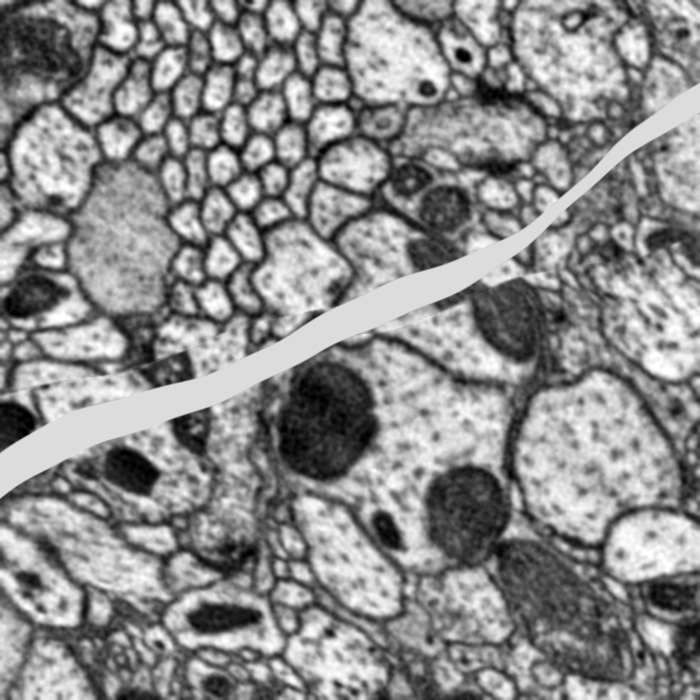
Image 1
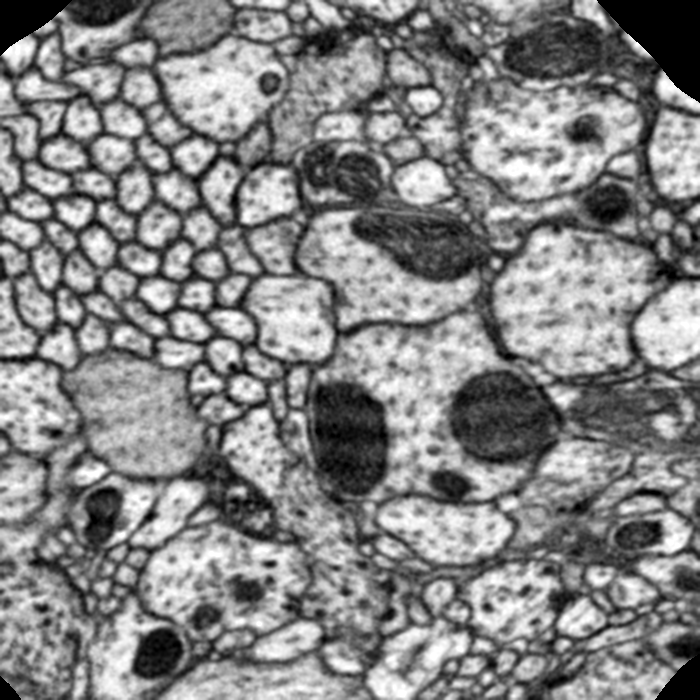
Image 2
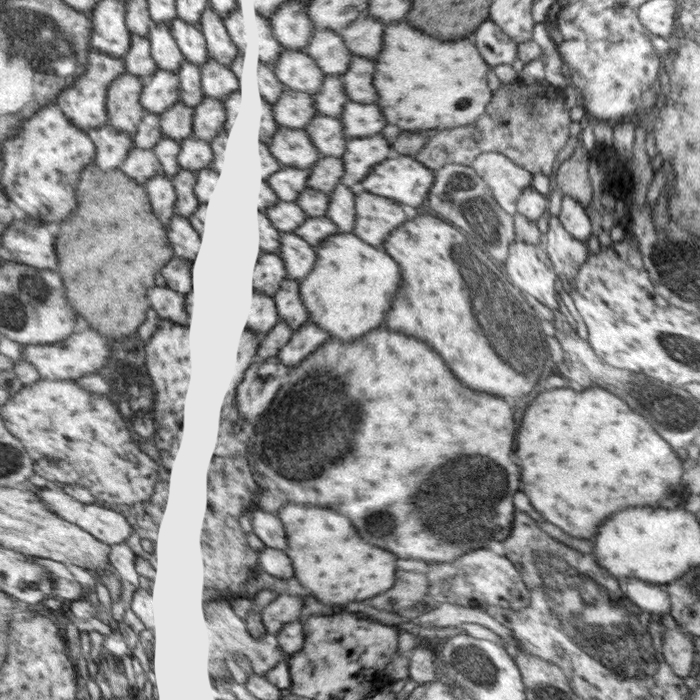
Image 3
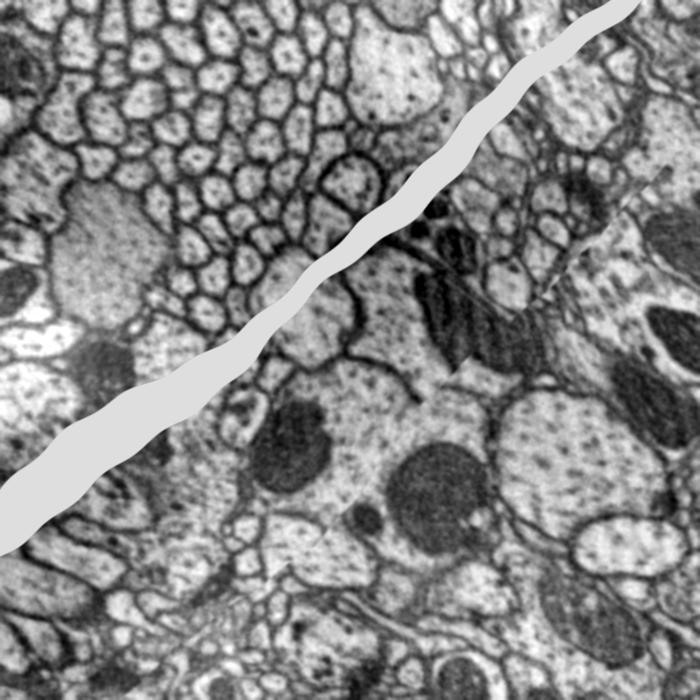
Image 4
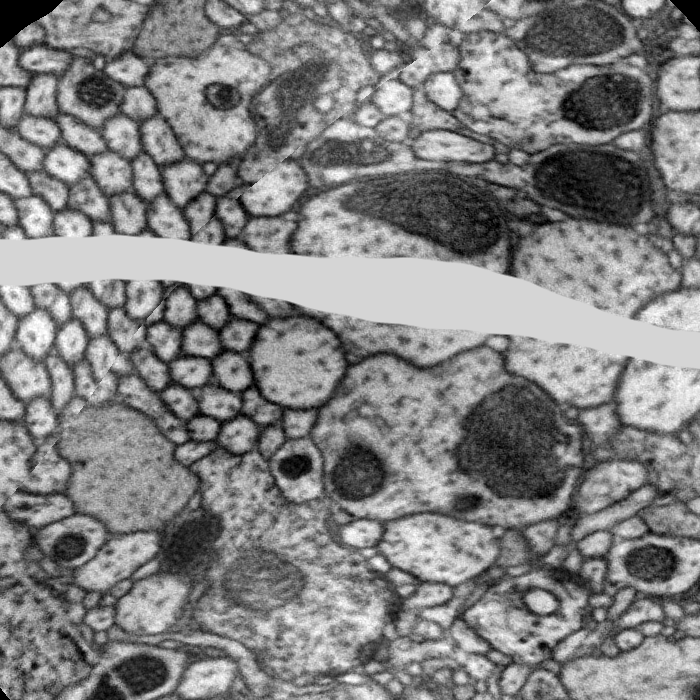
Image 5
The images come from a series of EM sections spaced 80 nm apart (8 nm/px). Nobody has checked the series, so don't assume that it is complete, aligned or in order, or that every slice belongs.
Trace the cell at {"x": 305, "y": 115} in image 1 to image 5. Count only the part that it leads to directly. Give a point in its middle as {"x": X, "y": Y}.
{"x": 171, "y": 222}

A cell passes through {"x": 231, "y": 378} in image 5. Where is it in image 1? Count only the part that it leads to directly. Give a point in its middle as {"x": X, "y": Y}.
{"x": 245, "y": 232}

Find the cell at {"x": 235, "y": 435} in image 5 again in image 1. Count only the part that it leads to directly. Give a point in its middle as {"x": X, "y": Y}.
{"x": 214, "y": 298}

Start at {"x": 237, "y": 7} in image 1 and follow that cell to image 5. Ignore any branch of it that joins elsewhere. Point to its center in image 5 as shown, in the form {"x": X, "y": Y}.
{"x": 58, "y": 191}

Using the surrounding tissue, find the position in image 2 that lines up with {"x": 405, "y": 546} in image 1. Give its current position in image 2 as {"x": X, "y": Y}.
{"x": 474, "y": 478}

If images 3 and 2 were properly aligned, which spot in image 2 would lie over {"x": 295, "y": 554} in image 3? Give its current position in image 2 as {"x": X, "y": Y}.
{"x": 411, "y": 550}

